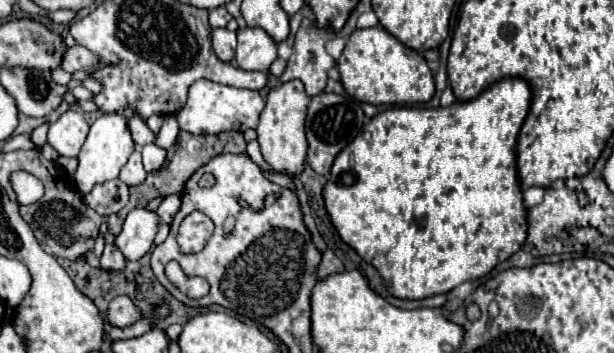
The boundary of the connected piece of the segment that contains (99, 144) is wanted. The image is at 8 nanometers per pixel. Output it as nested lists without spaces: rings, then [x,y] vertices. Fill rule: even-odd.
[[[116,112],[116,114],[102,114],[90,126],[90,132],[86,136],[86,142],[80,148],[78,168],[76,168],[74,178],[72,178],[74,184],[76,184],[76,188],[80,188],[80,192],[88,194],[96,184],[118,178],[118,172],[126,164],[126,160],[132,154],[132,150],[134,150],[134,140],[132,140],[132,136],[128,132],[126,116],[120,114],[120,112]]]

